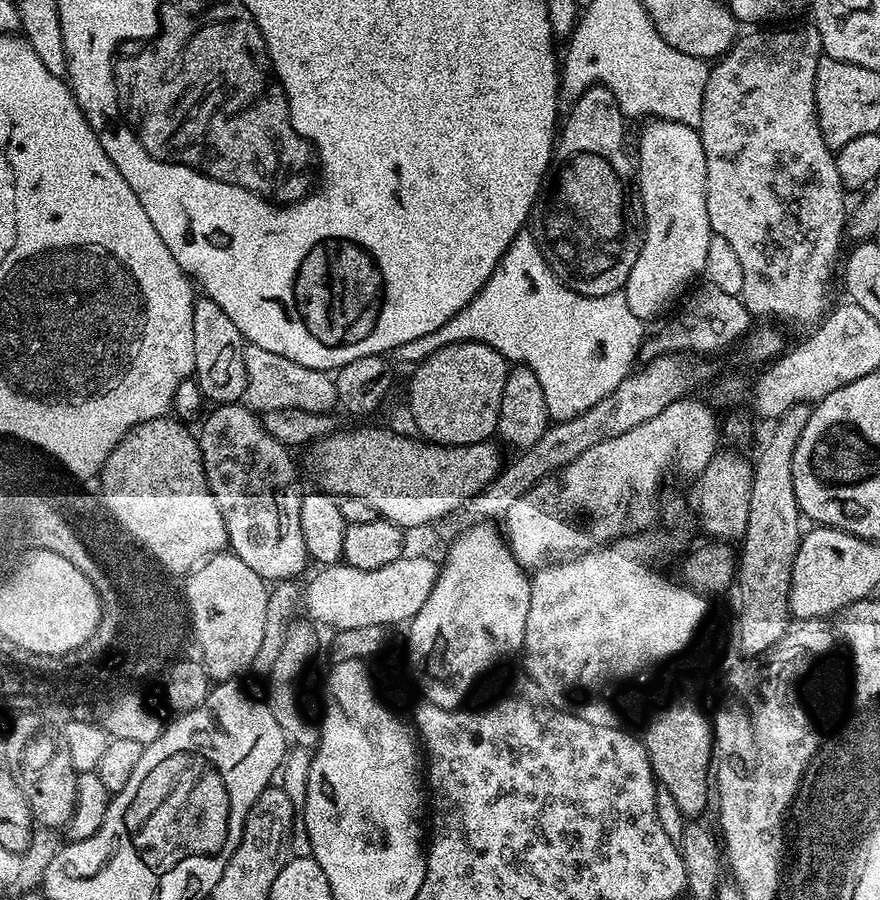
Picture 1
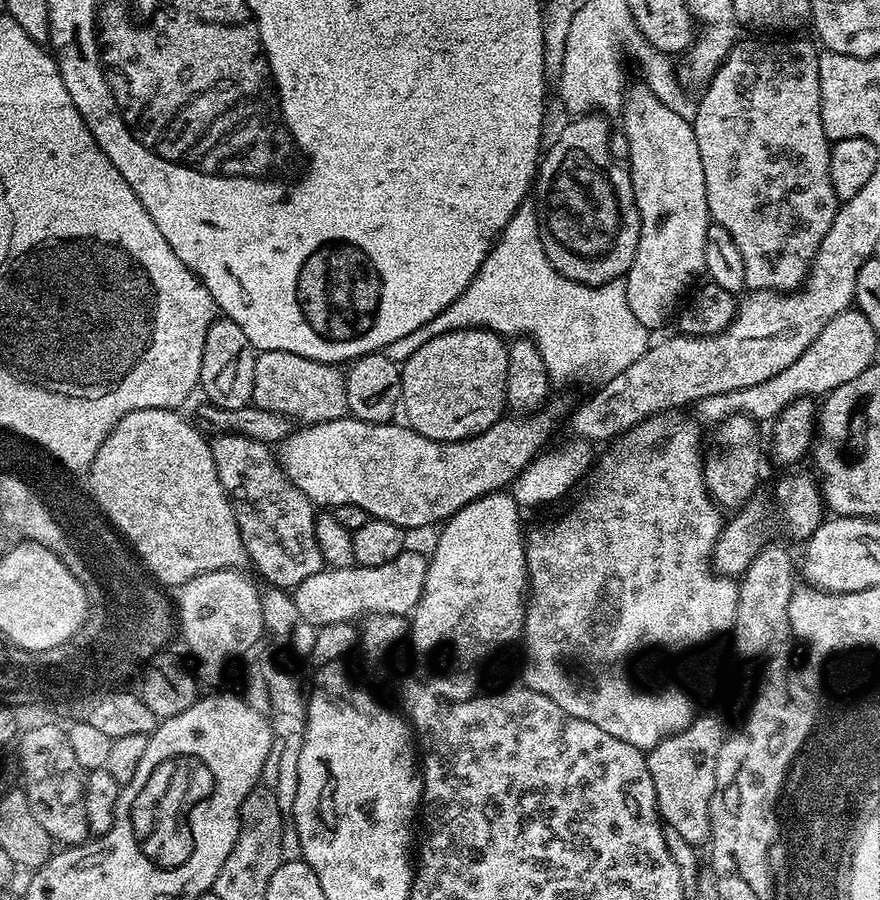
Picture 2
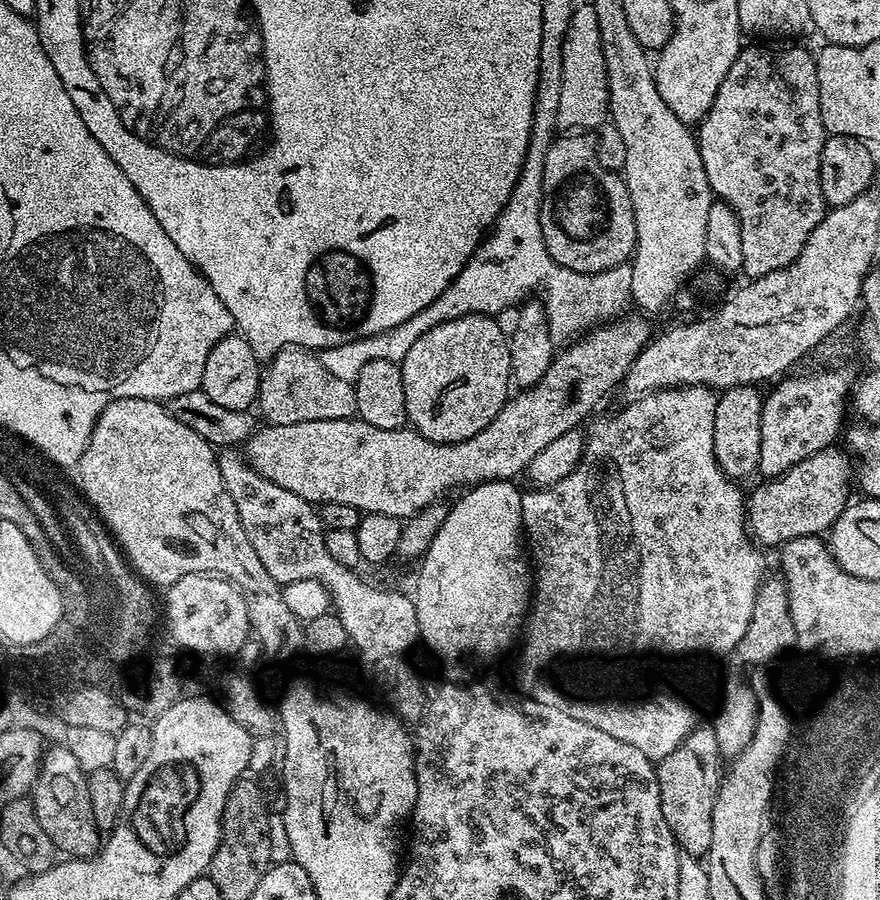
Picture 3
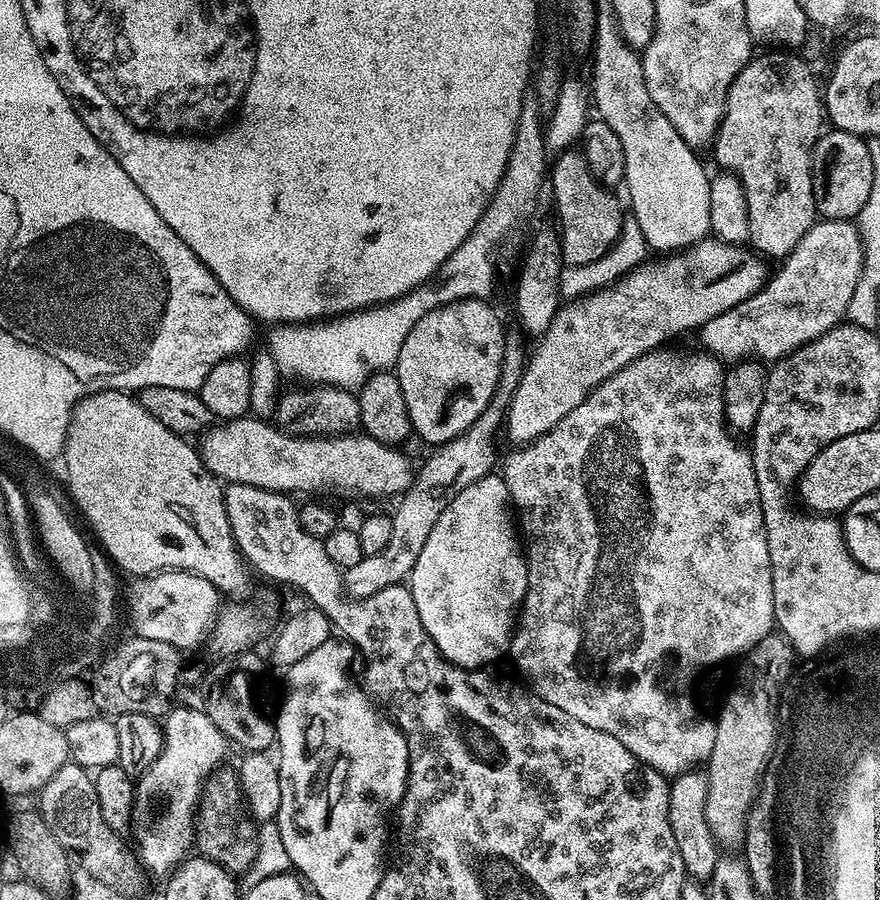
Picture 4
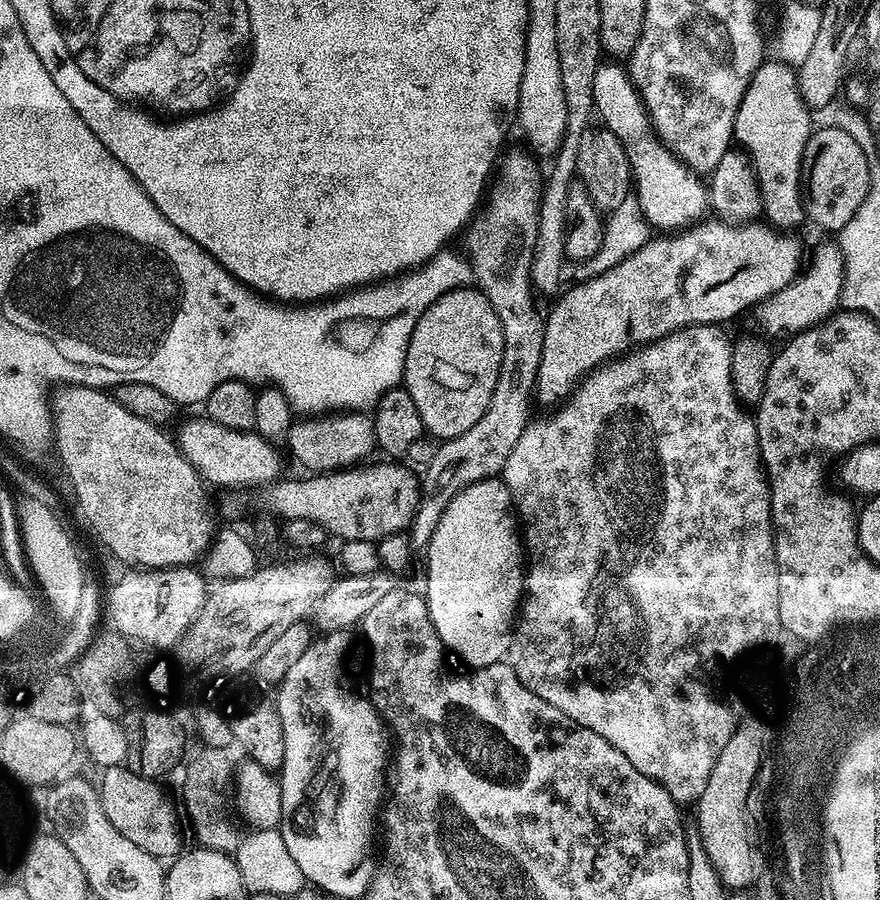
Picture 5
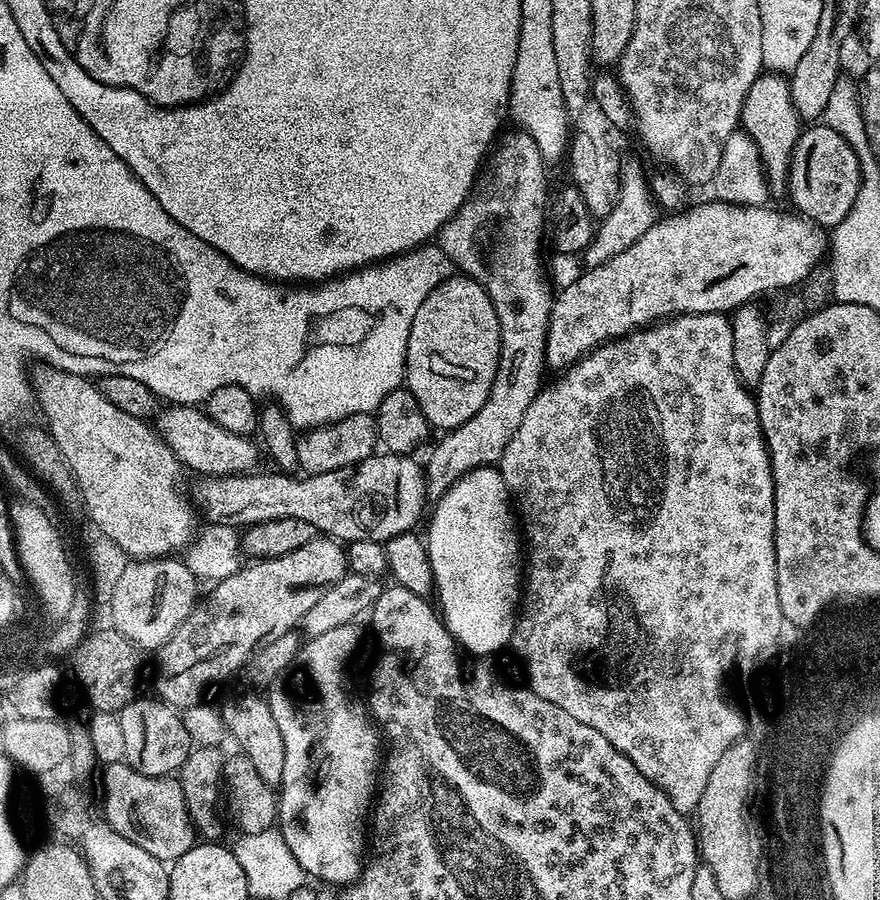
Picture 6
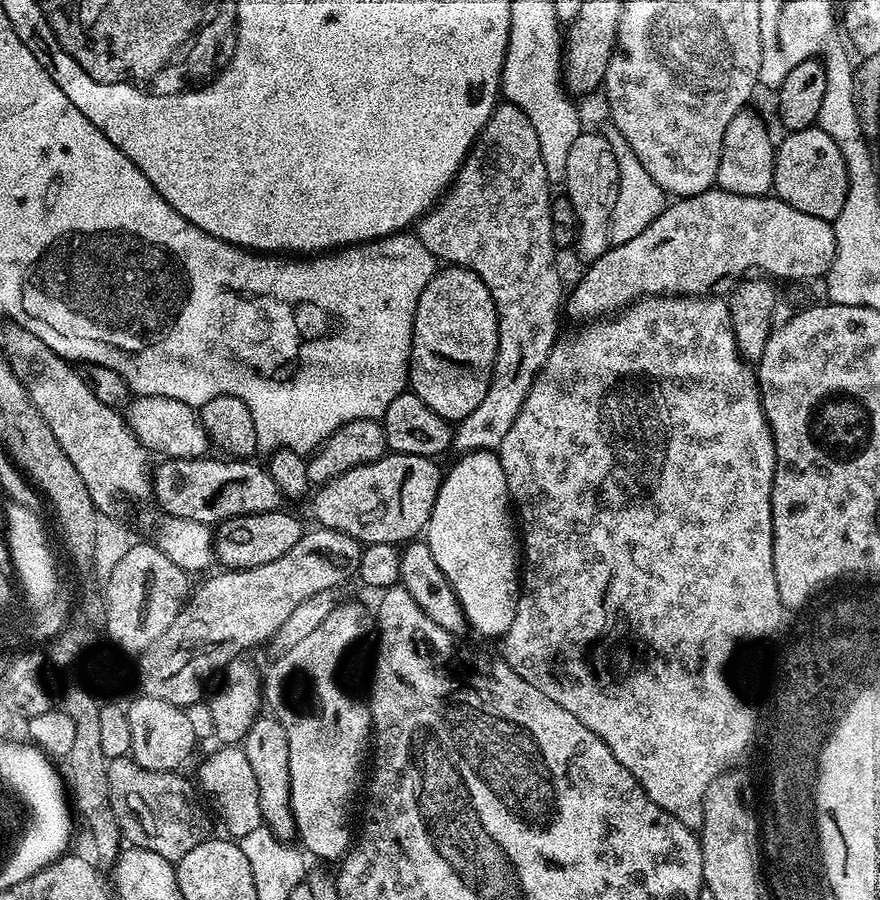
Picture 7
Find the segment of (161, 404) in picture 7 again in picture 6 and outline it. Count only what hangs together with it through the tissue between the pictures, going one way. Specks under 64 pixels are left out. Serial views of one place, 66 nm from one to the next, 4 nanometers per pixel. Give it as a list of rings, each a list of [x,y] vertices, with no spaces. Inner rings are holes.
[[[172,404],[165,408],[168,409],[155,417],[154,427],[187,471],[189,468],[205,476],[238,476],[257,467],[255,439],[224,429],[207,412],[191,404]]]

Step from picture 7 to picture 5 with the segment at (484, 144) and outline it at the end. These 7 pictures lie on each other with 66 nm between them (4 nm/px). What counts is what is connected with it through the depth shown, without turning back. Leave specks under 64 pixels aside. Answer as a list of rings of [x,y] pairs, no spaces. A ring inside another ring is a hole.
[[[522,153],[507,156],[499,165],[496,185],[493,188],[491,185],[482,211],[471,221],[466,232],[468,248],[472,251],[475,281],[486,298],[490,298],[490,306],[494,306],[502,322],[502,366],[486,414],[482,414],[482,418],[478,418],[478,422],[474,422],[474,426],[470,426],[470,430],[461,436],[443,441],[440,449],[429,458],[424,476],[422,472],[420,504],[412,515],[410,525],[411,547],[416,550],[427,549],[446,506],[462,489],[503,473],[510,450],[514,450],[518,438],[522,438],[524,429],[530,423],[528,403],[533,403],[538,362],[542,362],[545,321],[532,298],[534,289],[530,278],[532,243],[536,241],[540,215],[542,174],[534,170]]]

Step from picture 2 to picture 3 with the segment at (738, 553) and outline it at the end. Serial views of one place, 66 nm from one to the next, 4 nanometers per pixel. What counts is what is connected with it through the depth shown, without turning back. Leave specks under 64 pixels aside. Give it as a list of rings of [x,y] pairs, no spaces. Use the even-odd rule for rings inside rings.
[[[833,446],[815,452],[810,458],[790,466],[781,476],[760,482],[764,484],[758,485],[752,496],[750,492],[746,500],[746,528],[757,545],[775,549],[787,540],[820,536],[839,520],[850,503],[848,483],[854,480],[854,464],[847,451],[838,449]]]

